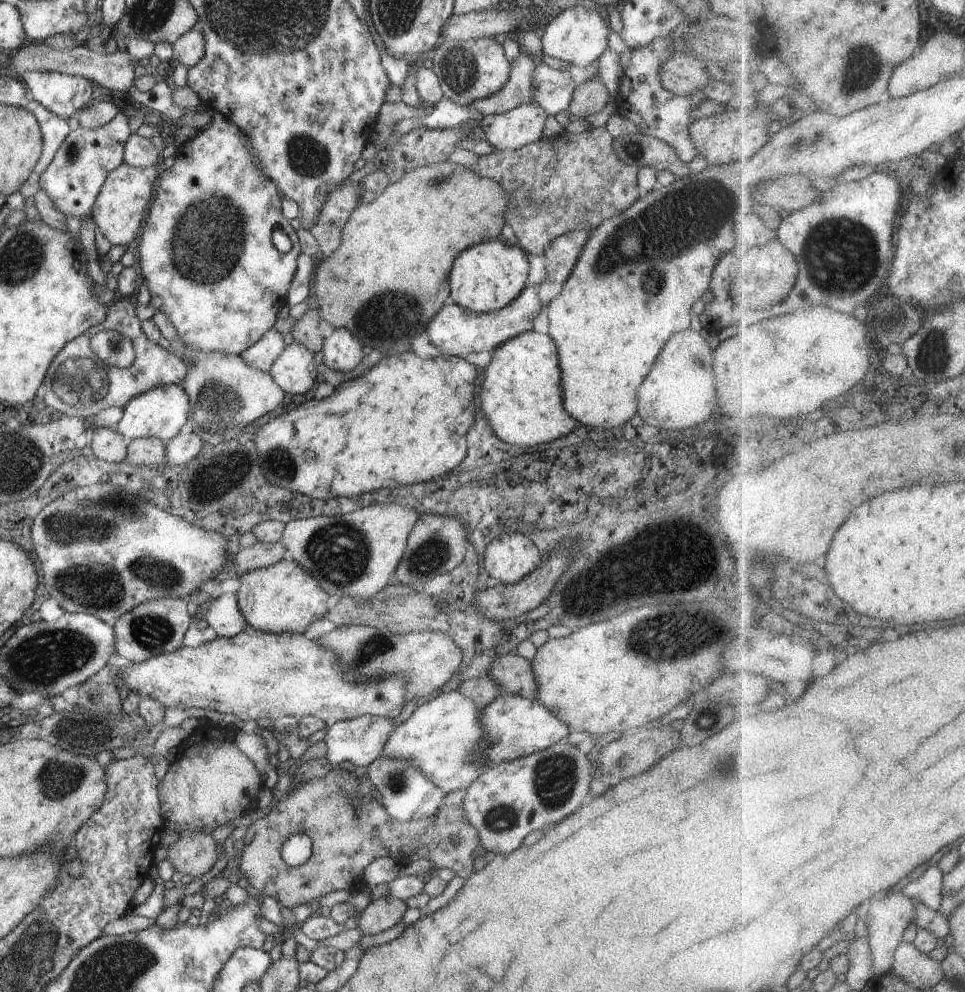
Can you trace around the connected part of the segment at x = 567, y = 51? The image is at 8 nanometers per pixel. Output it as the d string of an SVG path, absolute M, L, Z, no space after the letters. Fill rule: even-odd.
M579 4L560 11L555 16L551 15L540 35L543 54L565 60L571 65L588 66L598 61L600 55L609 48L607 40L611 27L606 12L607 6L600 7L600 11L595 7L595 5Z

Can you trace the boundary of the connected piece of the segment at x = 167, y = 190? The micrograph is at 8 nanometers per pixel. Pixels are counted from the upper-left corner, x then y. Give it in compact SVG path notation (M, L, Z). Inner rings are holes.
M215 112L211 122L205 126L192 140L178 145L175 150L174 164L167 170L161 168L160 184L156 190L156 198L150 202L150 213L147 214L146 226L140 236L140 243L136 247L136 267L141 272L143 282L148 286L151 294L151 303L156 310L168 315L171 323L176 327L177 335L188 349L200 349L206 352L216 351L240 355L246 348L250 348L262 335L269 331L277 321L276 314L286 306L286 295L290 283L297 269L297 258L301 253L298 235L281 211L282 198L278 196L278 189L274 181L268 179L257 166L257 161L251 152L251 142L247 136L232 124L223 114ZM280 226L289 236L292 248L287 253L279 252L272 243L272 231Z

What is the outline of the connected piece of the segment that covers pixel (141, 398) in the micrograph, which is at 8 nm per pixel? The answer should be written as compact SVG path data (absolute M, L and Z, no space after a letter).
M160 385L152 387L131 398L123 406L122 418L115 428L127 442L135 438L148 437L167 441L181 432L182 426L189 420L190 409L189 396L182 386Z

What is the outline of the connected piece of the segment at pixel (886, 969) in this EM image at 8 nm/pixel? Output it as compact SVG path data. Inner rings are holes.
M903 892L888 894L883 899L874 900L870 906L870 918L868 920L868 936L872 943L875 956L876 972L878 975L886 975L894 970L896 952L900 948L900 942L905 938L907 928L917 920L917 906L911 897Z

